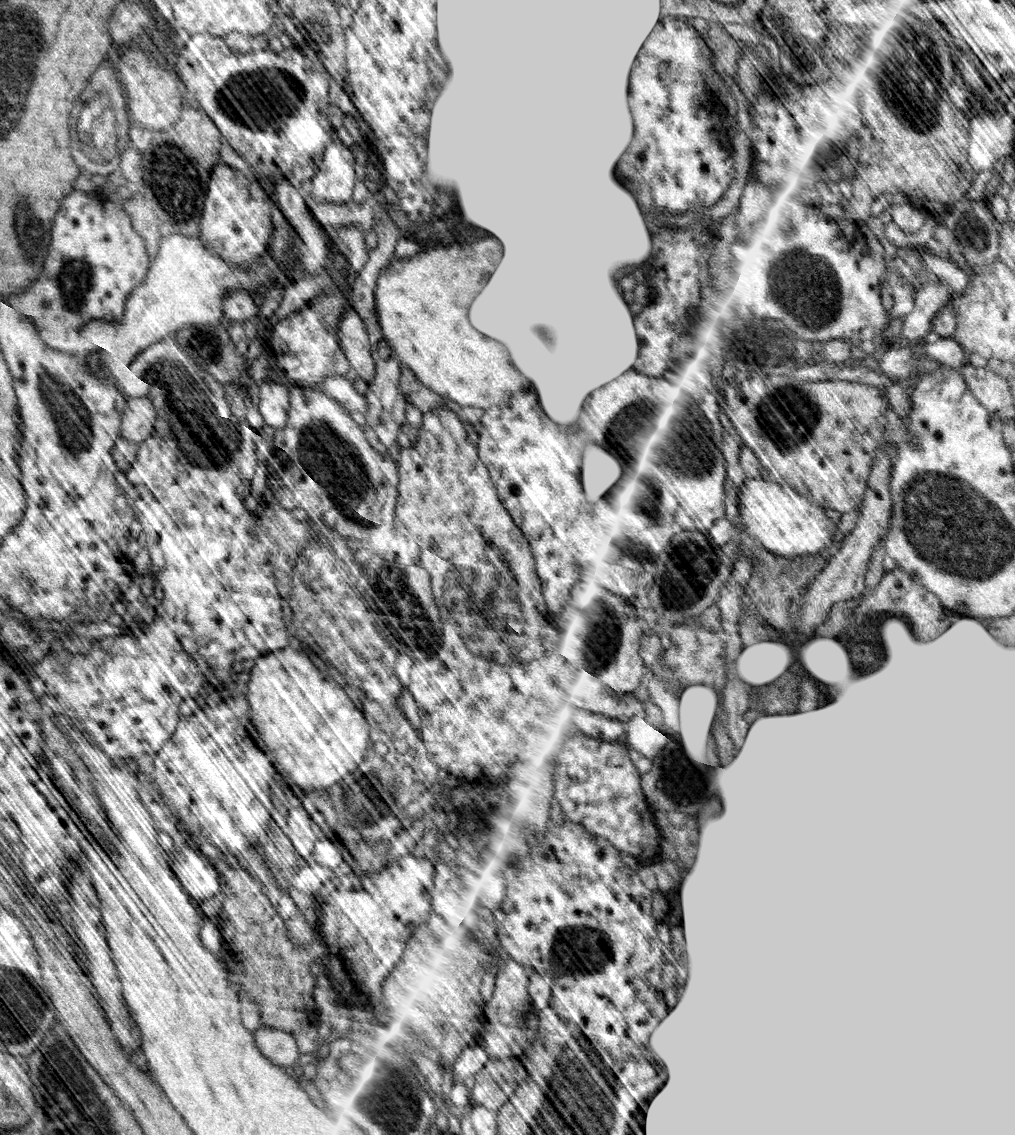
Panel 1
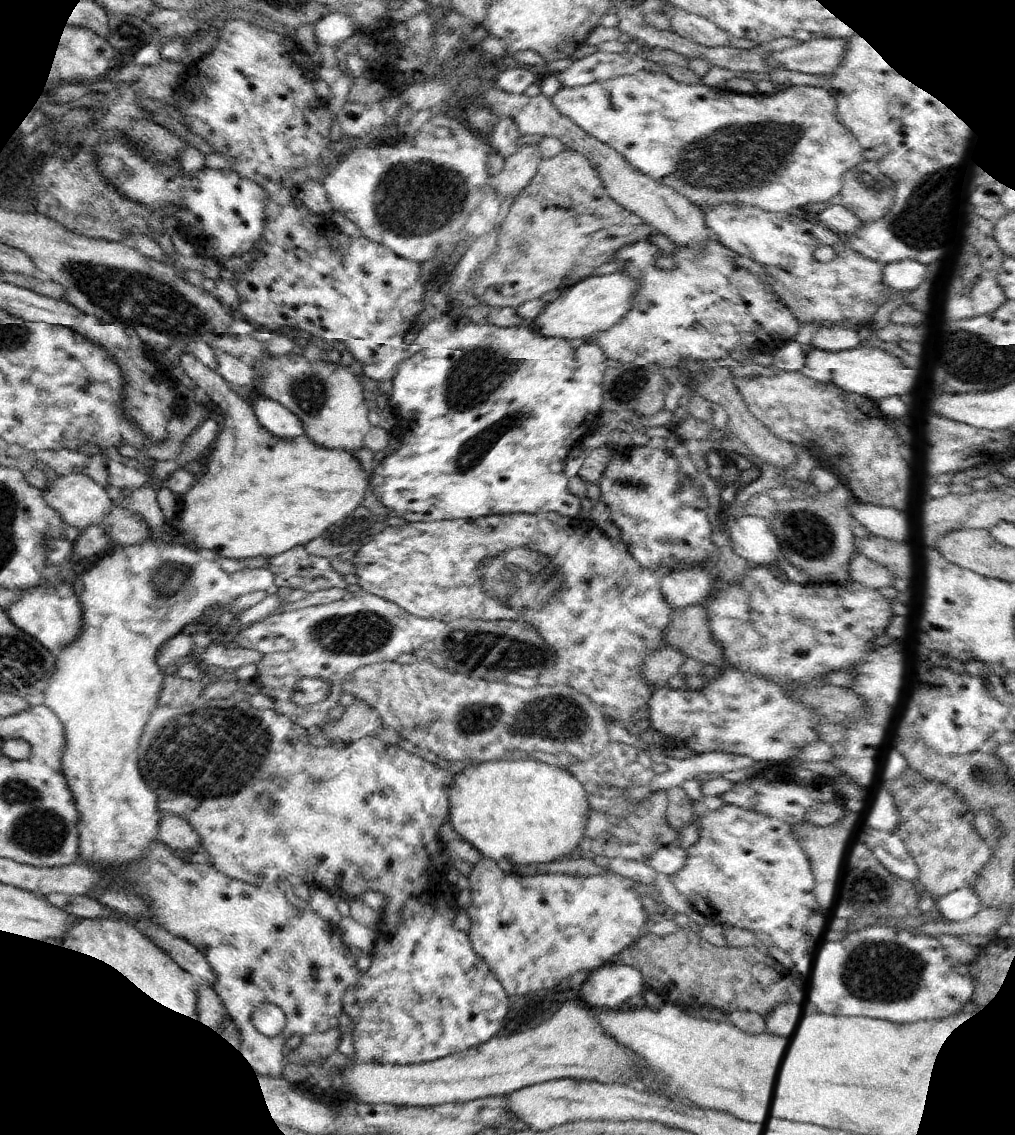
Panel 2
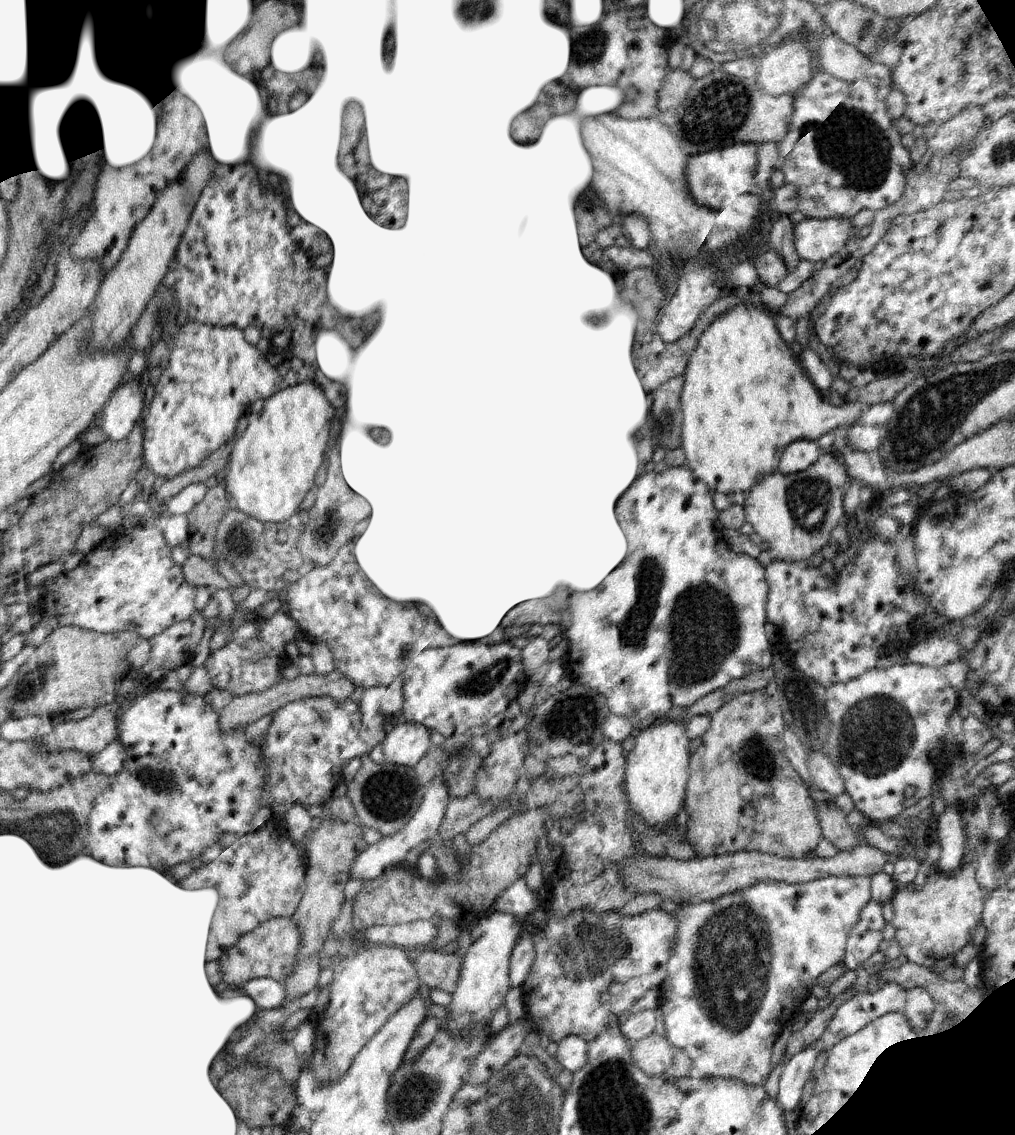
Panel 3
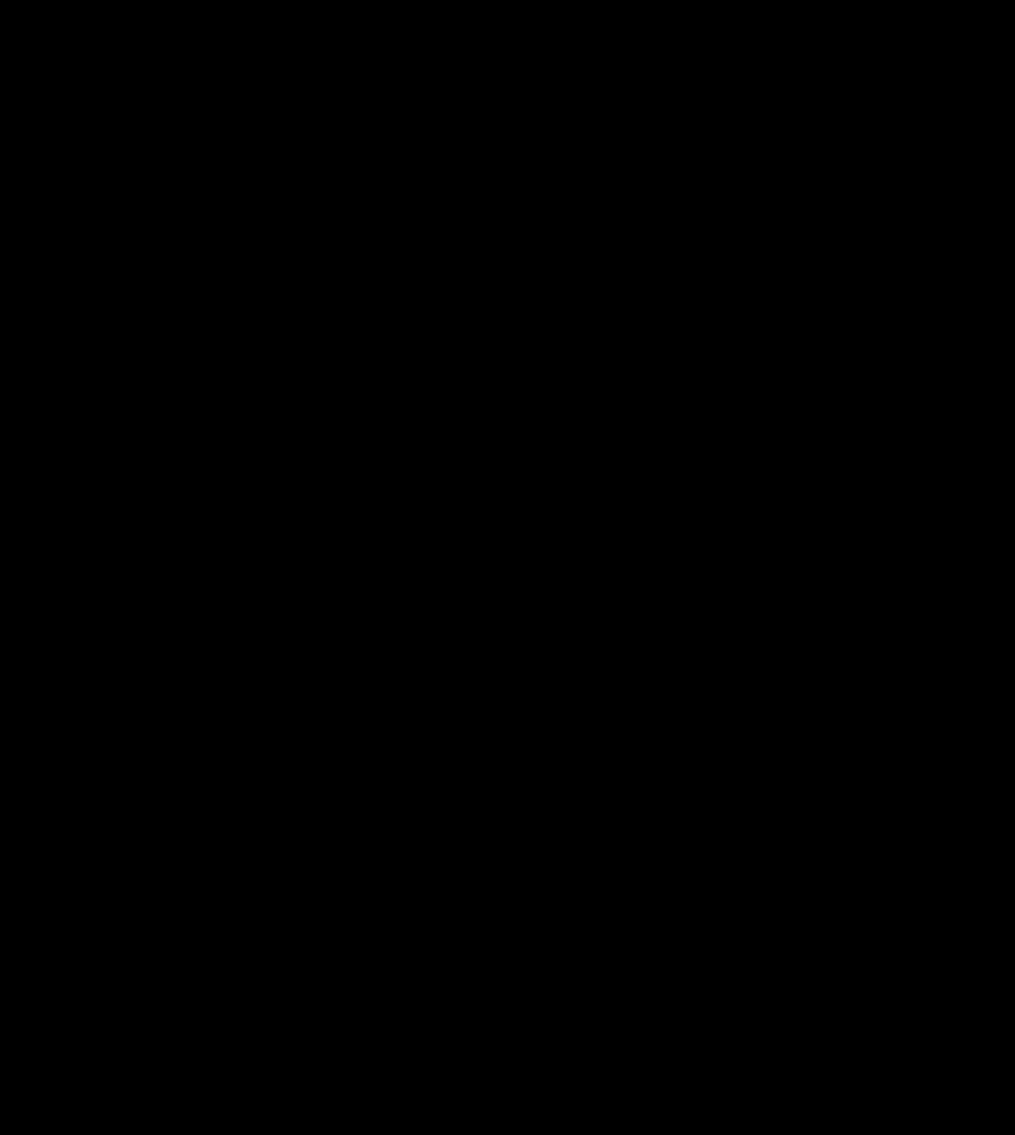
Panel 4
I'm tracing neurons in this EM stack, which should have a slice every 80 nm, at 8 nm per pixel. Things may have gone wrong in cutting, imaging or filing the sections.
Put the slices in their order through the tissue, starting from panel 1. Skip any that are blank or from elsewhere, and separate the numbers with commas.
1, 3, 2

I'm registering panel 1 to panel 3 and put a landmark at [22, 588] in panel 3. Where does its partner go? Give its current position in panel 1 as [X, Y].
[325, 1018]

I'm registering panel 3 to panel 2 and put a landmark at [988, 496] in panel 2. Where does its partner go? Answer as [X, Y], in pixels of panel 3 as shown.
[299, 1005]

